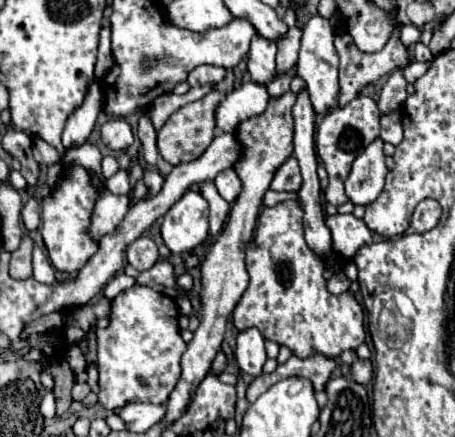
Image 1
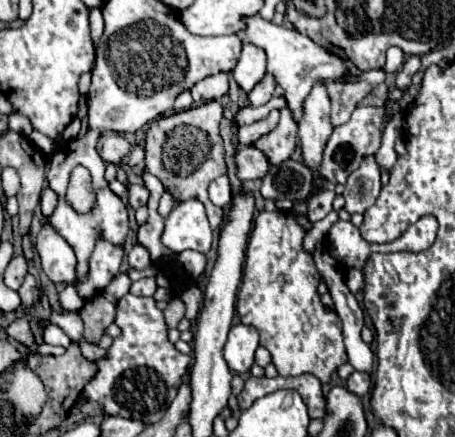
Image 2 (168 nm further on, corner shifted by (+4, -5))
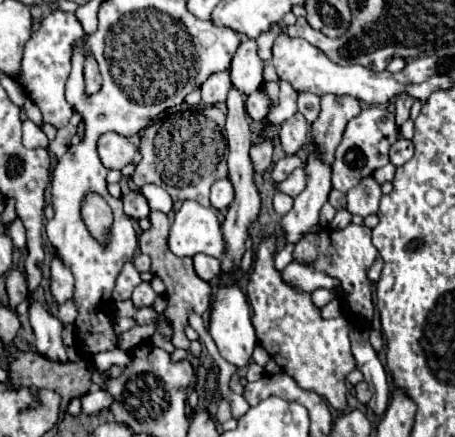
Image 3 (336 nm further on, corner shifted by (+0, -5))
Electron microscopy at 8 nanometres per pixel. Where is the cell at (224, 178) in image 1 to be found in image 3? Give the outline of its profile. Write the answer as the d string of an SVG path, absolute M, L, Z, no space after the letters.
M222 178L222 180L216 180L212 184L212 194L210 194L210 204L212 208L216 210L226 210L230 206L230 202L234 200L234 190L232 190L232 184L228 178Z

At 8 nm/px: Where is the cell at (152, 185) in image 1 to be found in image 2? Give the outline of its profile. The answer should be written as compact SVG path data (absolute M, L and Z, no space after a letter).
M130 184L128 186L128 204L138 210L140 206L144 206L148 200L148 190L146 186L136 186L136 184Z

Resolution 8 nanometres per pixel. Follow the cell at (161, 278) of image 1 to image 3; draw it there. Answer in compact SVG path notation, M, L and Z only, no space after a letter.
M140 282L136 288L134 288L134 294L132 294L132 302L136 306L152 306L152 302L156 300L156 292L152 290L150 282Z

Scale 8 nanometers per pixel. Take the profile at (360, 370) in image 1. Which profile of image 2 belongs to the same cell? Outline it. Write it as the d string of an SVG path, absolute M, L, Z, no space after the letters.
M354 372L354 374L348 378L346 384L348 384L348 390L350 390L352 394L364 396L364 394L368 394L368 390L370 390L370 376L364 374L364 372Z

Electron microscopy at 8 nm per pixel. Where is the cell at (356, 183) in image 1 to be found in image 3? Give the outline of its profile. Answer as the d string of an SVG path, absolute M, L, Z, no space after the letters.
M368 176L368 178L362 178L358 186L354 186L352 190L346 192L346 210L350 214L358 214L358 216L370 216L370 214L376 214L378 212L378 200L382 196L382 190L380 190L380 184Z

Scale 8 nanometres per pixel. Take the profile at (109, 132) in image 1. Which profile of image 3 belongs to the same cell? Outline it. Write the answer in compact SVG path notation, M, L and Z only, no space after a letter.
M108 132L98 140L98 154L106 168L122 170L126 164L134 160L136 146L126 136Z

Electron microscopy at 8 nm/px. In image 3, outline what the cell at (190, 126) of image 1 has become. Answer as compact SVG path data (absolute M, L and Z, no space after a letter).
M204 106L196 110L178 112L148 126L142 132L142 160L138 162L136 172L132 176L134 184L144 186L152 182L156 186L162 186L172 196L174 210L178 210L188 198L200 202L202 206L210 206L208 196L212 182L228 176L224 120L226 114L218 106Z

